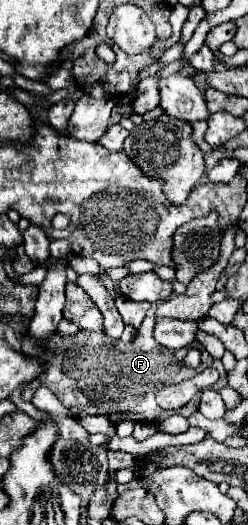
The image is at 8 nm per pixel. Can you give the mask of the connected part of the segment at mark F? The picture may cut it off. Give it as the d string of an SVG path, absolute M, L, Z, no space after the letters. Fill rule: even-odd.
M152 317L144 319L142 327L130 343L124 343L120 339L112 341L102 331L78 331L74 337L66 339L56 333L46 345L40 341L36 343L36 339L28 335L28 339L22 343L22 351L28 357L38 357L42 361L44 371L38 381L52 389L52 393L62 401L64 407L68 407L76 417L106 415L116 425L126 419L144 423L164 421L170 413L156 405L154 395L168 381L188 379L202 369L190 369L184 363L186 353L194 347L202 353L202 365L206 365L206 361L210 361L212 357L204 349L200 349L198 343L192 343L190 347L184 347L180 351L156 343Z

